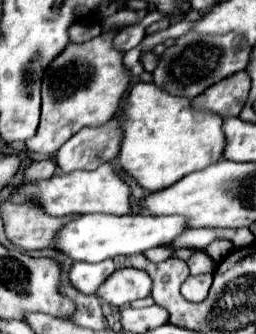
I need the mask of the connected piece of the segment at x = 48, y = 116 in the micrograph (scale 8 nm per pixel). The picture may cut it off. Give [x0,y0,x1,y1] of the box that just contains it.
[26,28,132,154]

